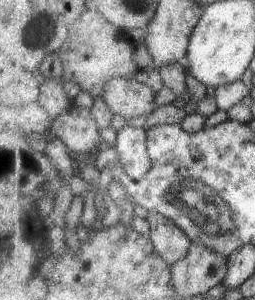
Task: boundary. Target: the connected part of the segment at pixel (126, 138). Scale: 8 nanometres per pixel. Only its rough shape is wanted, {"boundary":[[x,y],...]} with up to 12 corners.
{"boundary":[[130,122],[117,134],[118,161],[136,180],[154,165],[149,130]]}

